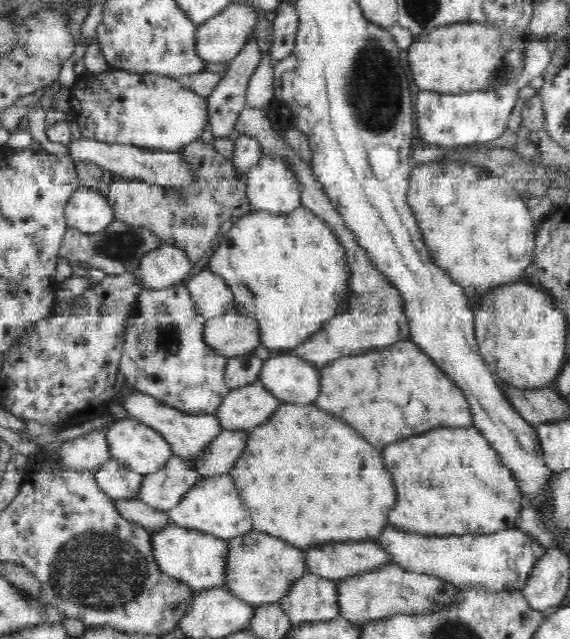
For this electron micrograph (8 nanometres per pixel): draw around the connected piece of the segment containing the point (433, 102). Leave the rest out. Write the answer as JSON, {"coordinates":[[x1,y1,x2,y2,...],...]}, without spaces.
{"coordinates":[[532,39,527,47,527,67,523,77,516,78,512,85,500,86,490,91,440,93,434,90,420,90,416,95,416,125,419,143,434,146,454,153,476,143,490,143,508,131,508,117,517,101,517,92,528,84,533,77,542,75,550,65,552,50,541,39]]}

